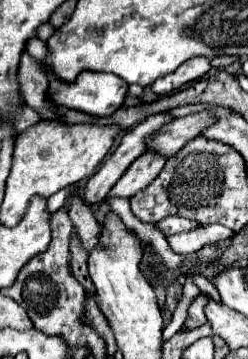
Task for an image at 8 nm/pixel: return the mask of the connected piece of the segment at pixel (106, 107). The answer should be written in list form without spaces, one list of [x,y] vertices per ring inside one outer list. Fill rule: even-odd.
[[[47,71],[51,81],[51,97],[57,105],[83,111],[95,117],[113,115],[127,97],[127,83],[111,73],[81,73],[75,83],[57,81]]]

